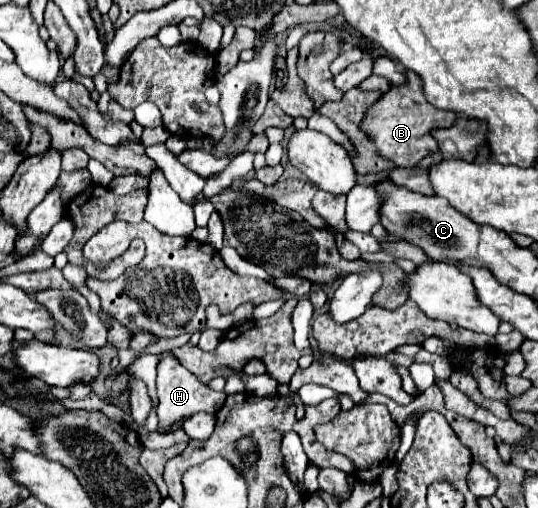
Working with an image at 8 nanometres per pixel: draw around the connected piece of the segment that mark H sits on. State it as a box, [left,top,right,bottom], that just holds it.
[157,355,225,425]

